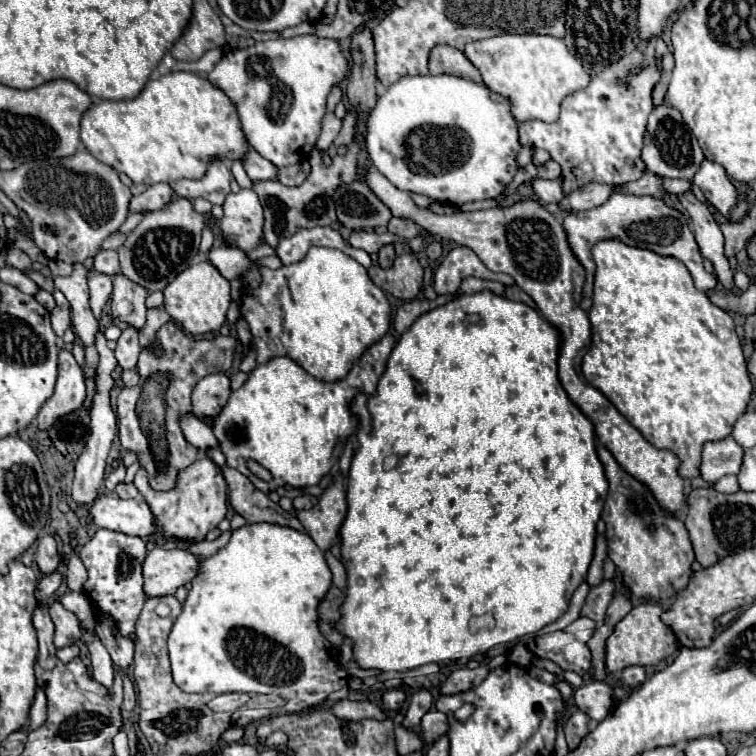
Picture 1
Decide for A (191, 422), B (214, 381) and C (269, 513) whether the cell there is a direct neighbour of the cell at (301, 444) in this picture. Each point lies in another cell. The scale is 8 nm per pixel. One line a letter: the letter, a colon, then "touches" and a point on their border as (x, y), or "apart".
A: touches (215, 436)
B: touches (224, 405)
C: touches (248, 480)

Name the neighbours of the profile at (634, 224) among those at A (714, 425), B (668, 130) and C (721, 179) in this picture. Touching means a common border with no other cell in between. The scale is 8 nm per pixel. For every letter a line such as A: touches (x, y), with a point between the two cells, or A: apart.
A: touches (640, 248)
B: apart
C: apart

